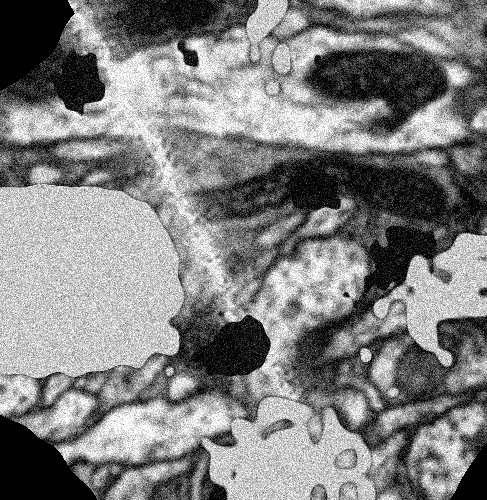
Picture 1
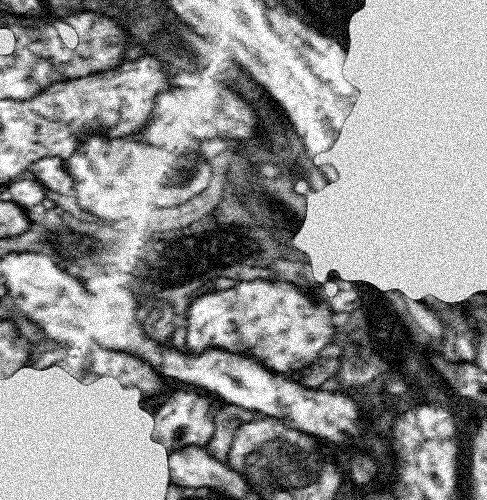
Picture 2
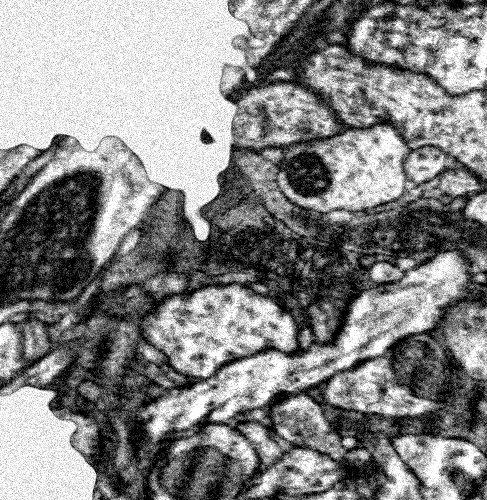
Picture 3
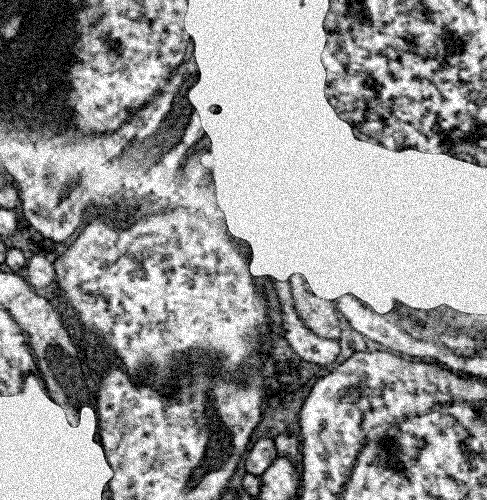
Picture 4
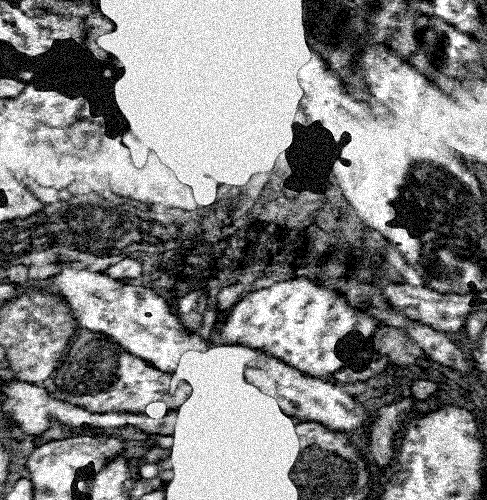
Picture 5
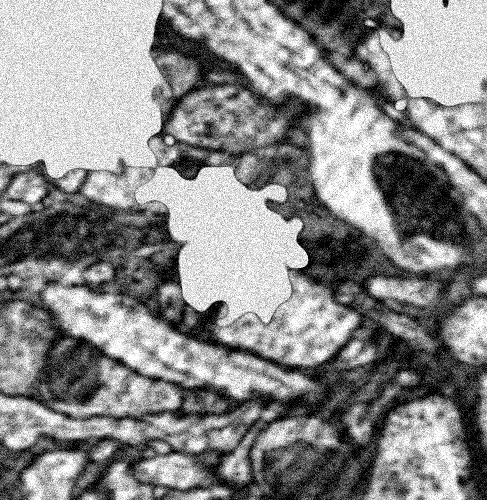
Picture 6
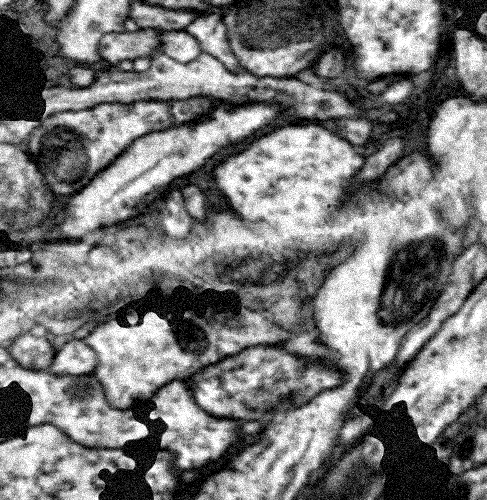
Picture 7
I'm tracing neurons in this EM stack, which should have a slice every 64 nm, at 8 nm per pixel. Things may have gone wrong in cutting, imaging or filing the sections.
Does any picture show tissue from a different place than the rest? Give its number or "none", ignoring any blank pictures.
4

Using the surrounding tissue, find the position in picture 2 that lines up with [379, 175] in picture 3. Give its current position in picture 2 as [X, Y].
[105, 183]

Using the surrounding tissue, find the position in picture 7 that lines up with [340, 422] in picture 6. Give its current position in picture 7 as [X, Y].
[317, 61]

